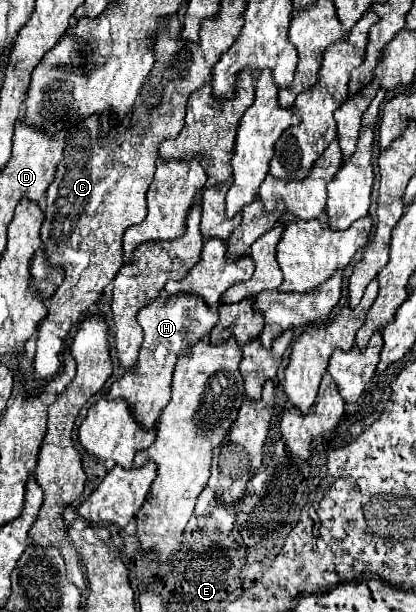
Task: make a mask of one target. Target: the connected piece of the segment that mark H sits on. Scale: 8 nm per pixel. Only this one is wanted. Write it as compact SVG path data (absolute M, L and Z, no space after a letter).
M191 294L177 296L159 296L155 302L149 302L137 316L143 328L143 344L139 350L137 364L131 372L125 372L119 382L113 382L107 398L109 400L125 400L129 402L137 424L145 430L151 430L159 418L159 412L171 398L171 376L175 370L175 362L179 356L185 356L197 340L205 338L217 324L217 308L211 308L203 302L203 298Z

